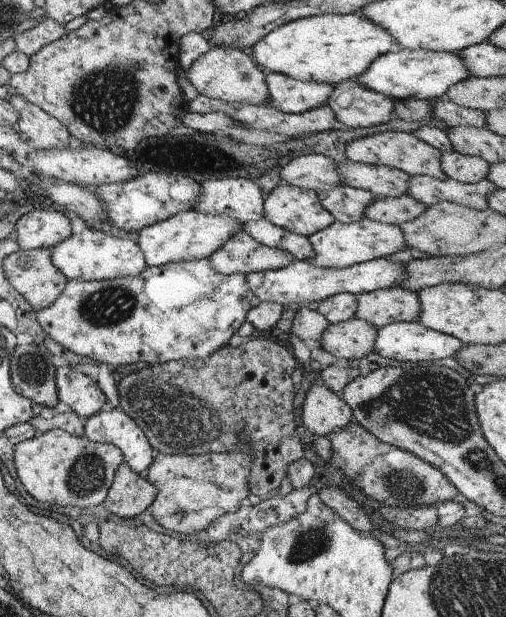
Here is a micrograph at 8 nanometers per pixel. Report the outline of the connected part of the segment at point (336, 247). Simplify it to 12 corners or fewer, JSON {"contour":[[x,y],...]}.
{"contour":[[335,220],[309,238],[322,268],[409,248],[398,225]]}

